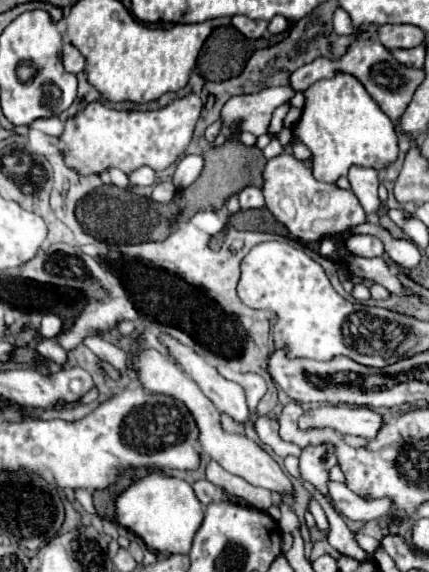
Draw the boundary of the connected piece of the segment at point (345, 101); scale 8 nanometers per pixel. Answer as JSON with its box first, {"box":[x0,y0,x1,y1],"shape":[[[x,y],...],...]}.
{"box":[293,70,399,182],"shape":[[[337,70],[333,78],[317,80],[317,84],[309,86],[303,94],[305,94],[305,106],[303,106],[299,122],[293,126],[293,142],[303,142],[311,150],[313,154],[311,170],[317,180],[337,182],[337,178],[347,176],[351,166],[383,170],[383,168],[389,168],[397,160],[399,148],[397,148],[395,124],[377,106],[377,102],[369,96],[369,92],[365,92],[365,86],[355,76]]]}

